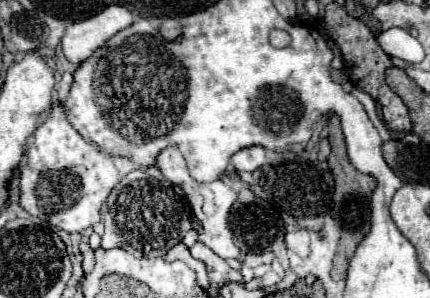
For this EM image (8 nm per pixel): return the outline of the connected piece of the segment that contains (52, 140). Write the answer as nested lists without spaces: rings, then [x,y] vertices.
[[[63,73],[49,111],[43,113],[41,123],[27,147],[27,159],[21,167],[19,189],[21,207],[33,217],[49,221],[67,233],[77,233],[93,227],[99,221],[99,211],[111,189],[119,183],[119,171],[113,161],[95,145],[85,141],[79,131],[67,121],[65,99],[69,95],[73,75]]]

